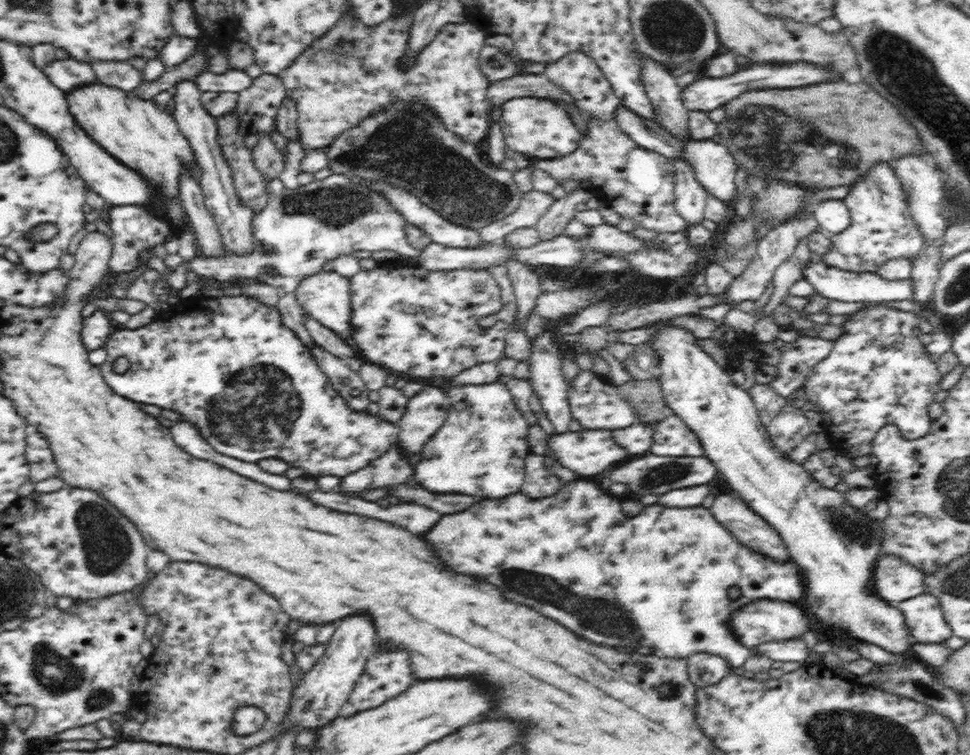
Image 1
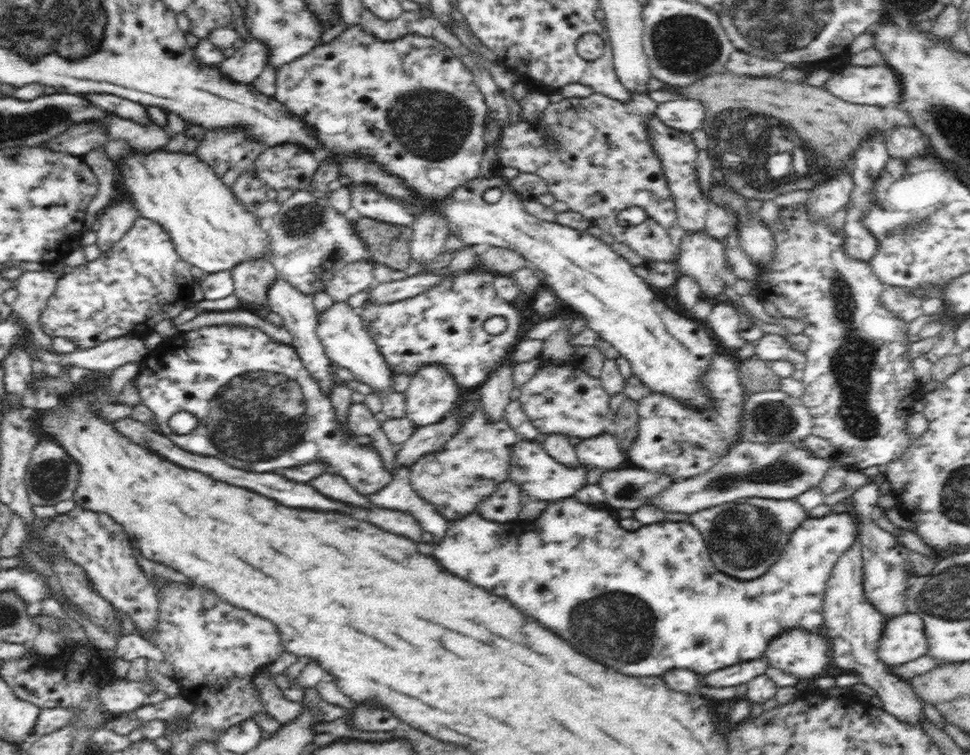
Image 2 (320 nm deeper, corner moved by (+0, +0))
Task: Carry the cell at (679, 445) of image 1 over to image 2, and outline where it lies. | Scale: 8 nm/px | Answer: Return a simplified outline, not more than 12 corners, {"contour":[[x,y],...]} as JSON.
{"contour":[[738,362],[701,376],[716,408],[662,393],[637,401],[634,467],[674,480],[711,469],[740,442]]}

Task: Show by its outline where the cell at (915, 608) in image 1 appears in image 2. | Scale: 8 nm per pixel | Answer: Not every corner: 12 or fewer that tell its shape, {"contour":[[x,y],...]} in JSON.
{"contour":[[889,617],[878,658],[898,666],[927,654],[923,620]]}

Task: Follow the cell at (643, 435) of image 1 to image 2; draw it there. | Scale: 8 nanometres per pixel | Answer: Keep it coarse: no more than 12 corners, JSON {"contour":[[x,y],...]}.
{"contour":[[614,435],[581,439],[581,464],[618,469],[627,455]]}

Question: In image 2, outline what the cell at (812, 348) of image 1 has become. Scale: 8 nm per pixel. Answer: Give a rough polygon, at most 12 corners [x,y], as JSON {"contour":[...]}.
{"contour":[[766,333],[756,341],[762,360],[789,360],[805,367],[805,353],[784,336]]}

